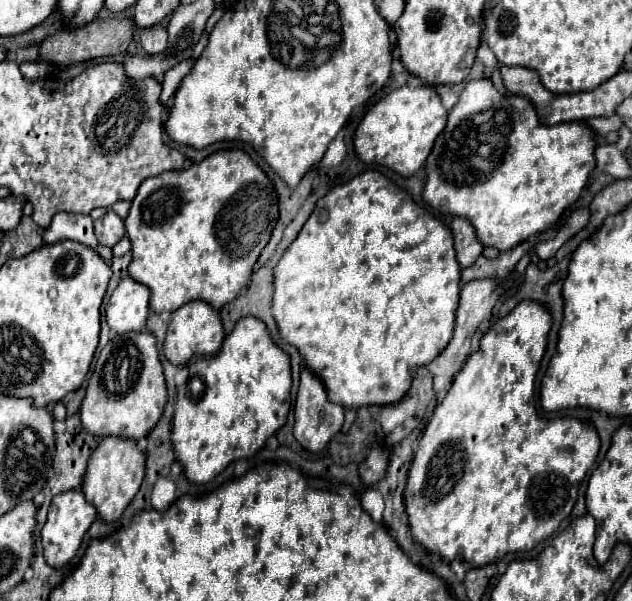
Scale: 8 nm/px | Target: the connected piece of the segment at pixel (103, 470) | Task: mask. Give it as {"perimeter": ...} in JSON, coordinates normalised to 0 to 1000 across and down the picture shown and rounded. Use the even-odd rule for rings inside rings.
{"perimeter":[[[190,725],[161,729],[155,745],[149,749],[149,759],[142,759],[130,819],[133,819],[136,832],[146,842],[152,842],[158,865],[180,869],[193,859],[196,845],[209,835],[215,819],[222,815],[228,789],[231,789],[231,755],[225,749],[218,749],[212,732],[190,729]]]}

